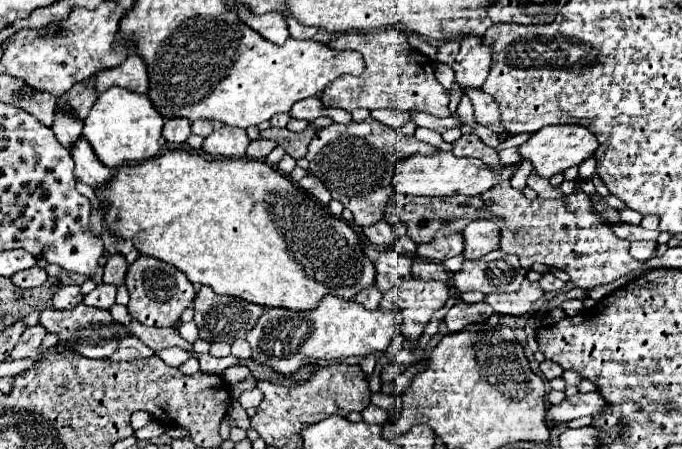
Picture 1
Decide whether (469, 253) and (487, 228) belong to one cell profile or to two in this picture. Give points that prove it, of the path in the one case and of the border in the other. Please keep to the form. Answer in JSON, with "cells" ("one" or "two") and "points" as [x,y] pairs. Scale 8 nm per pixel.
{"cells":"one","points":[[474,231]]}

